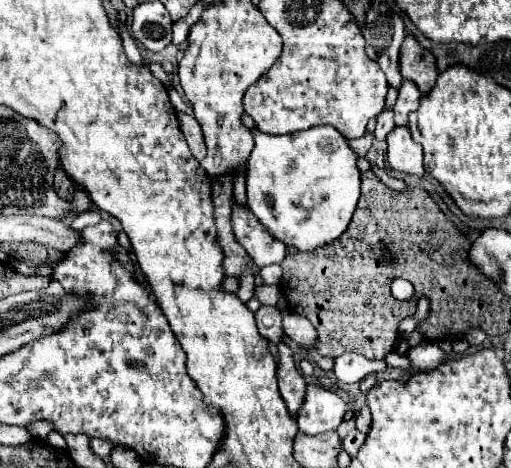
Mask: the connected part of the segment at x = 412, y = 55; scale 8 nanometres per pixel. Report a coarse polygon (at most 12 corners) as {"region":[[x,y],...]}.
{"region":[[411,34],[401,46],[403,80],[431,92],[439,74],[431,52]]}

